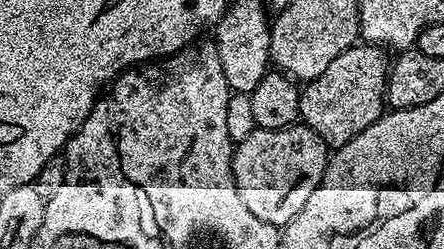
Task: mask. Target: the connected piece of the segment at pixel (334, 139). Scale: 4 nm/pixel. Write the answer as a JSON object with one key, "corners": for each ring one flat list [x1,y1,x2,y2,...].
{"corners":[[355,43,351,49,336,55,332,63,319,77,305,82,300,93,298,112,301,120,328,147,337,147,348,143,364,127,372,127,380,119,386,104,386,80,390,78,391,62,386,61,387,50,380,45]]}

